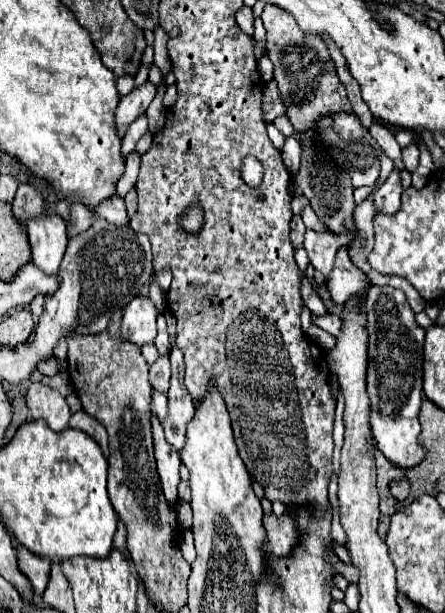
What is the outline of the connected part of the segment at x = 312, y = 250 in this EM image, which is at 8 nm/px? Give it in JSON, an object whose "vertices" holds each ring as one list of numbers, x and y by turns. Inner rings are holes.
{"vertices":[[306,229,306,241,304,241,304,249,308,253,310,265,318,271,322,271,324,275,328,275,334,267,334,257,336,251,340,247,345,246,350,240,349,231,344,231,340,237,328,233,328,231,312,231]]}

